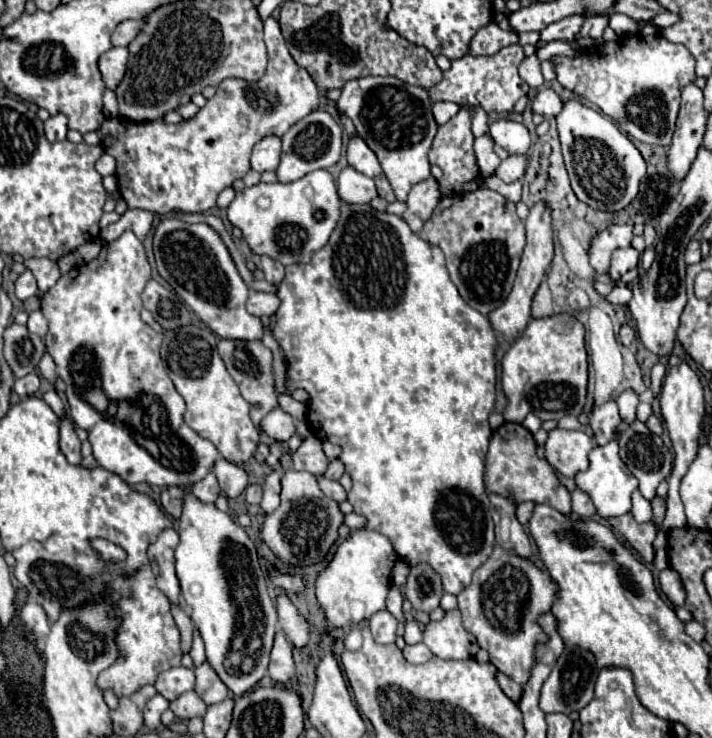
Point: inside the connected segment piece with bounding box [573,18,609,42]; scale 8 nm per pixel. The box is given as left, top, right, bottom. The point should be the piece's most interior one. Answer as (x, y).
(592, 27)

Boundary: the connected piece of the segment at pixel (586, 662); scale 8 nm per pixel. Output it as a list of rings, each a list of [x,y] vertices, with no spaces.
[[[565,648],[541,688],[541,702],[539,702],[541,710],[543,712],[563,712],[563,714],[571,714],[573,710],[581,710],[593,698],[593,686],[595,686],[597,674],[599,674],[599,668],[597,668],[593,654],[589,650]]]

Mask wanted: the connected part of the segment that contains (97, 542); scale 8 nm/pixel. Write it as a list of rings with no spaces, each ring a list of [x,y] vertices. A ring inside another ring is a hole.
[[[93,538],[91,548],[101,556],[101,560],[105,564],[117,564],[127,558],[127,552],[123,548],[119,548],[117,544],[113,544],[109,540],[103,540],[103,538]]]

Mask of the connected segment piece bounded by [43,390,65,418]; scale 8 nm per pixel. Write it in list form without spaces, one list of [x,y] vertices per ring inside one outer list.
[[[50,390],[43,396],[47,400],[47,404],[52,408],[52,410],[57,414],[59,418],[65,416],[65,405],[61,397],[57,394],[55,390]]]

